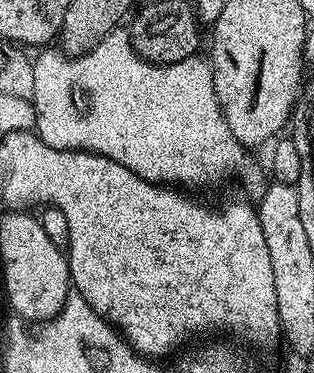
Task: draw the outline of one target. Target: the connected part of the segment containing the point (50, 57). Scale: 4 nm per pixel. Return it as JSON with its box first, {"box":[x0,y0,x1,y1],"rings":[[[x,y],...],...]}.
{"box":[31,28,265,196],"rings":[[[116,28],[113,32],[109,32],[109,36],[105,36],[105,40],[101,40],[101,44],[97,44],[97,48],[93,48],[84,54],[72,56],[63,53],[62,49],[59,48],[43,48],[36,54],[39,55],[33,58],[34,87],[31,98],[35,108],[34,133],[38,134],[42,142],[49,144],[49,148],[57,148],[58,150],[88,150],[91,154],[100,154],[109,160],[117,160],[117,164],[125,164],[125,168],[129,168],[129,172],[133,172],[145,180],[156,184],[174,184],[179,188],[203,186],[206,182],[217,181],[222,174],[227,174],[230,170],[236,170],[237,173],[243,174],[243,184],[252,196],[258,196],[263,193],[265,189],[265,181],[263,182],[263,174],[265,178],[264,167],[262,170],[253,159],[247,158],[248,151],[239,143],[237,136],[233,136],[233,132],[223,115],[223,105],[217,100],[217,92],[213,88],[211,64],[206,57],[186,58],[177,64],[169,64],[168,66],[158,66],[152,62],[146,62],[144,58],[139,57],[139,53],[133,48],[130,33],[123,28]]]}

